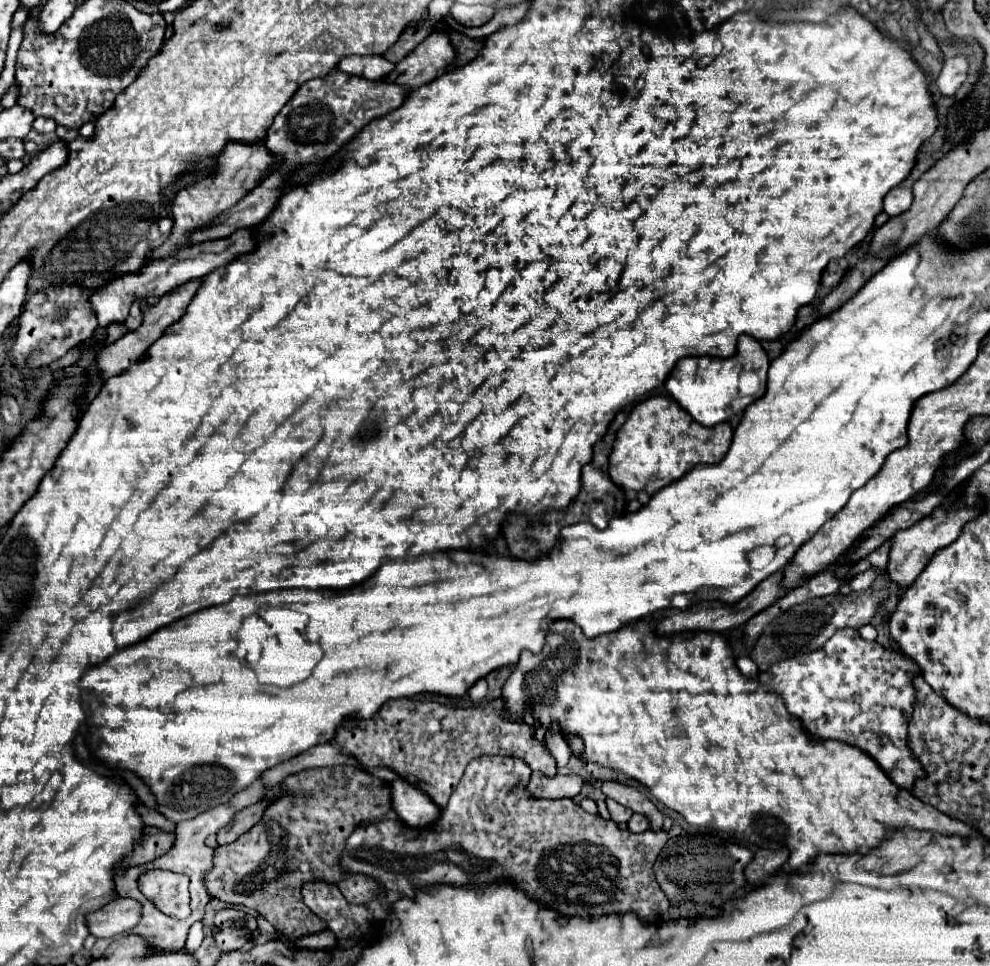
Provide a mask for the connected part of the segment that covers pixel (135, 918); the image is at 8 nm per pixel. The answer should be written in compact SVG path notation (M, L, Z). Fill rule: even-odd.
M117 898L103 908L89 912L85 924L95 938L113 938L129 932L139 922L139 902L131 898Z

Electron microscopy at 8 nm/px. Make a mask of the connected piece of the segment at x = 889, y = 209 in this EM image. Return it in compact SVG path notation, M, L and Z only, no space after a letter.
M897 186L893 188L887 196L885 196L885 212L889 216L899 216L903 214L913 202L913 194L911 194L911 188L905 188L905 186Z

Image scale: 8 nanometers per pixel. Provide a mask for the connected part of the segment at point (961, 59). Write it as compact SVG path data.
M953 56L953 58L947 58L943 62L943 68L939 72L939 78L937 78L937 88L941 90L943 96L953 96L961 84L965 82L967 78L967 70L969 70L969 60L965 56Z

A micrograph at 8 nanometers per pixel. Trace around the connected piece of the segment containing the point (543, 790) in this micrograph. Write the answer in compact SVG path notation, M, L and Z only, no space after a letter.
M541 772L531 774L529 792L535 798L575 798L583 788L585 778L579 774L555 774L543 776Z

